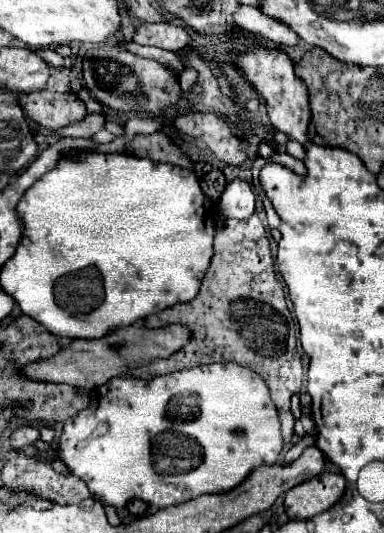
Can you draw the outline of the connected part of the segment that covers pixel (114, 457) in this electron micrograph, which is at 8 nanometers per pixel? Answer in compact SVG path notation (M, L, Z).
M211 363L159 375L151 381L127 375L111 379L91 393L87 411L83 409L75 419L67 421L59 449L59 457L71 475L83 479L93 497L105 505L123 509L127 501L141 499L161 509L205 493L225 493L255 467L275 465L283 453L283 437L267 383L237 363Z

